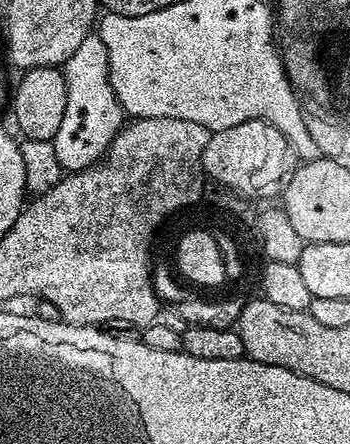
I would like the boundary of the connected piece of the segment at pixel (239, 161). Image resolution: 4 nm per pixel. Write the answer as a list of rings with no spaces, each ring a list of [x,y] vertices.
[[[242,121],[231,129],[222,129],[209,134],[208,144],[202,153],[204,174],[209,180],[221,183],[229,192],[241,197],[272,195],[283,188],[286,180],[298,166],[296,150],[286,141],[274,125],[266,121]]]

